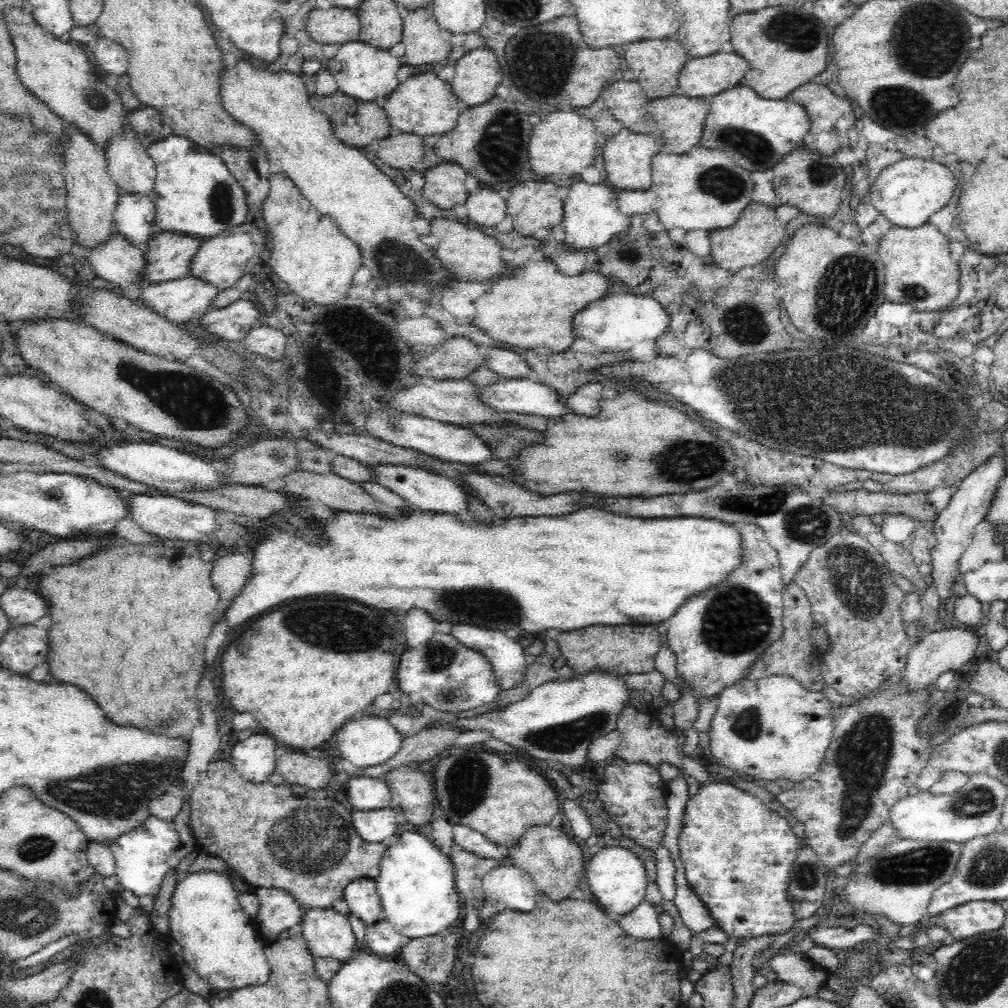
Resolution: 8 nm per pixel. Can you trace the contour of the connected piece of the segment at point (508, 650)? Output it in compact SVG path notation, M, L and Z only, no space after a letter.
M456 623L450 632L460 644L483 654L492 665L501 690L517 687L524 680L524 648L502 631L480 628L472 623Z

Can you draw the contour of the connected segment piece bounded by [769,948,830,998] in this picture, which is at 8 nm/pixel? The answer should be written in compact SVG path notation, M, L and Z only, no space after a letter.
M792 948L771 954L769 965L778 974L779 981L798 986L802 989L803 997L808 998L817 997L830 974L828 968L802 953L795 953Z

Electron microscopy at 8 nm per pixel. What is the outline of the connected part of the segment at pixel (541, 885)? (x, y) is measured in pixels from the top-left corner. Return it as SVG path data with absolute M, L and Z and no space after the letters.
M533 825L505 853L508 863L528 873L539 892L550 896L555 902L568 899L572 890L577 888L585 872L584 861L588 858L587 854L582 854L582 848L578 848L558 827L548 825Z

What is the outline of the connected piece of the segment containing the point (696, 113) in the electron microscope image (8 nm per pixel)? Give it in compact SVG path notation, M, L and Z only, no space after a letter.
M674 94L661 99L651 99L646 105L648 114L655 120L656 133L664 139L662 153L685 153L701 141L704 123L711 103L708 98L692 98Z

